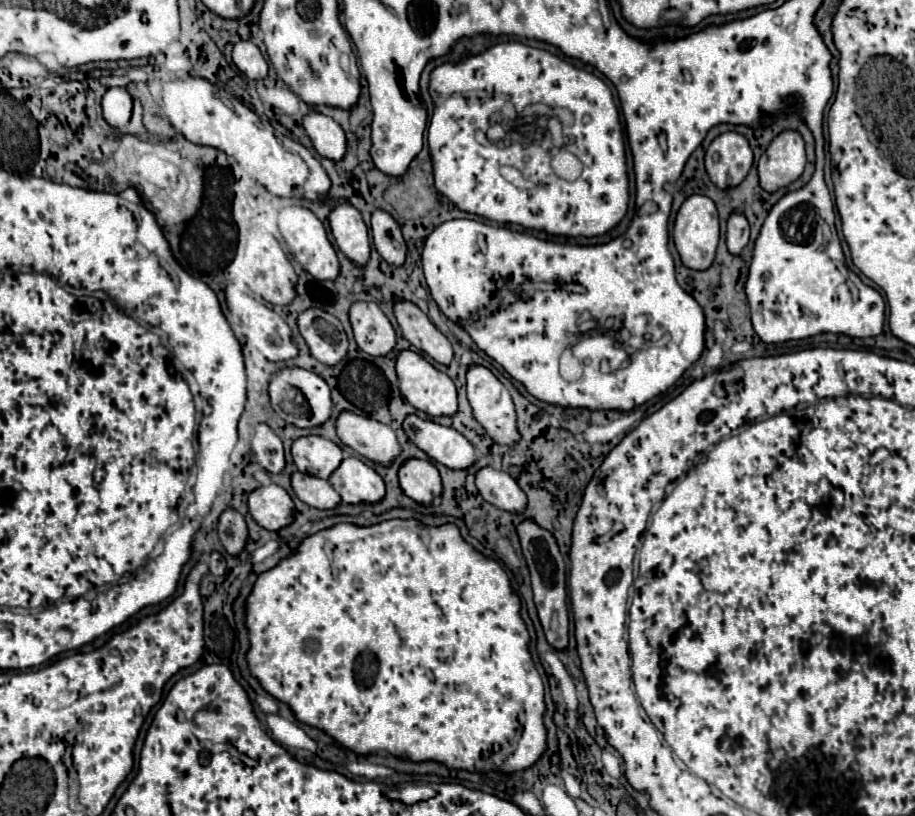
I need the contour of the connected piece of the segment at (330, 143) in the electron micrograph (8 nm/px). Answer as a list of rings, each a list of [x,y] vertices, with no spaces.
[[[312,112],[304,118],[304,128],[316,148],[316,152],[324,158],[330,158],[334,162],[342,160],[346,154],[346,136],[338,122],[332,118]]]

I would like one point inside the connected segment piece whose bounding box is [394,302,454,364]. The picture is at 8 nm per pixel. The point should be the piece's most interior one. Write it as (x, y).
(417, 329)

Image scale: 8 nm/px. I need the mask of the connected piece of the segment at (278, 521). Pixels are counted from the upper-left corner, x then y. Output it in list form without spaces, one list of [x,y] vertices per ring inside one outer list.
[[[260,486],[248,498],[252,518],[266,530],[278,532],[294,522],[294,502],[290,494],[276,486]]]

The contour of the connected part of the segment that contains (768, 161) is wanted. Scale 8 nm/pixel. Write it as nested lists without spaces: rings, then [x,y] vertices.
[[[782,132],[774,138],[770,148],[760,156],[758,178],[760,188],[766,192],[778,192],[802,176],[806,166],[804,140],[798,132]]]

